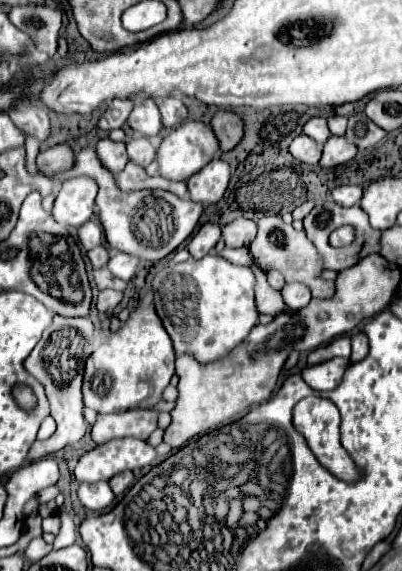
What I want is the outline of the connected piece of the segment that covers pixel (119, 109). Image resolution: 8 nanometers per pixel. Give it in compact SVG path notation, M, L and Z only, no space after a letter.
M114 100L110 104L110 108L102 114L98 126L102 130L108 130L108 132L116 130L116 128L122 128L126 124L130 112L132 112L132 106L134 106L132 100Z

